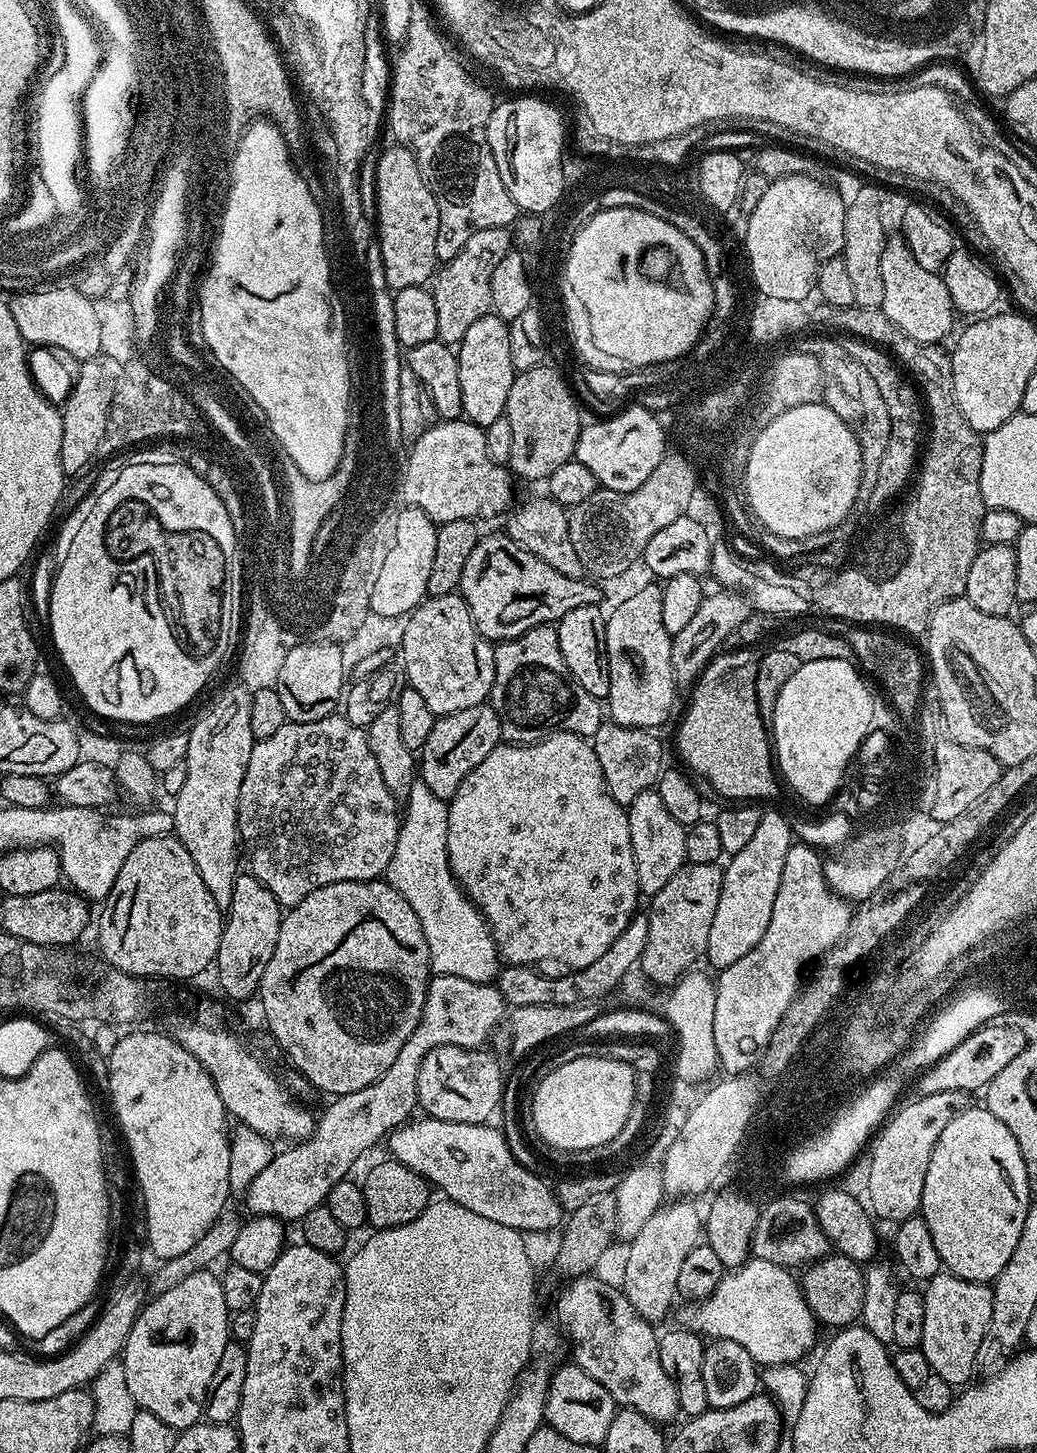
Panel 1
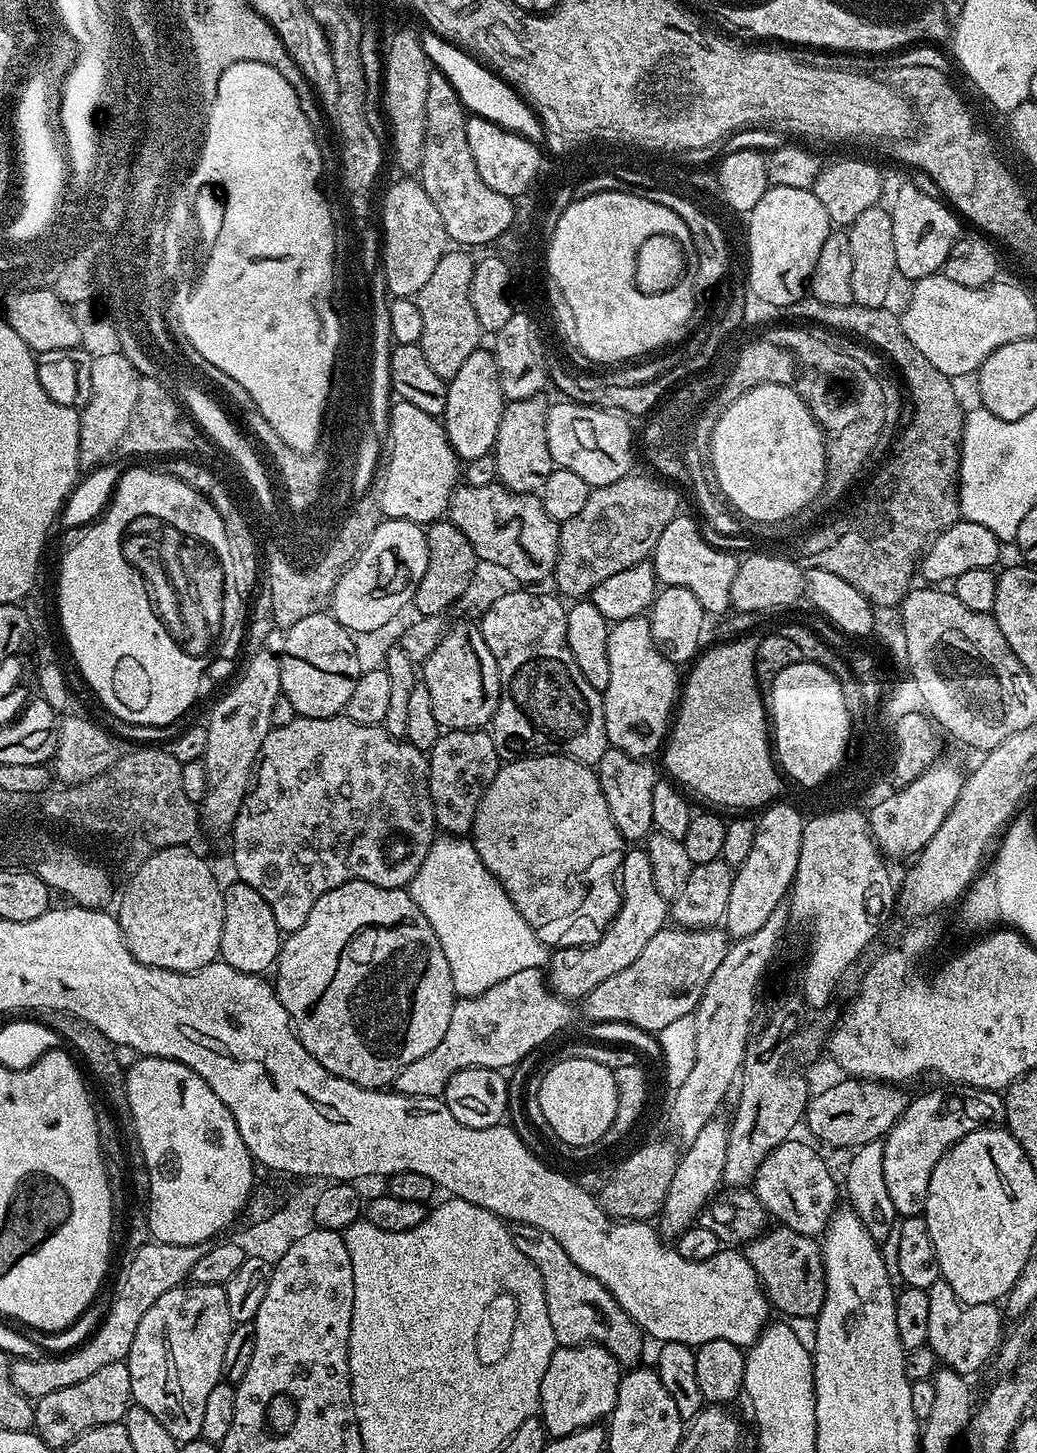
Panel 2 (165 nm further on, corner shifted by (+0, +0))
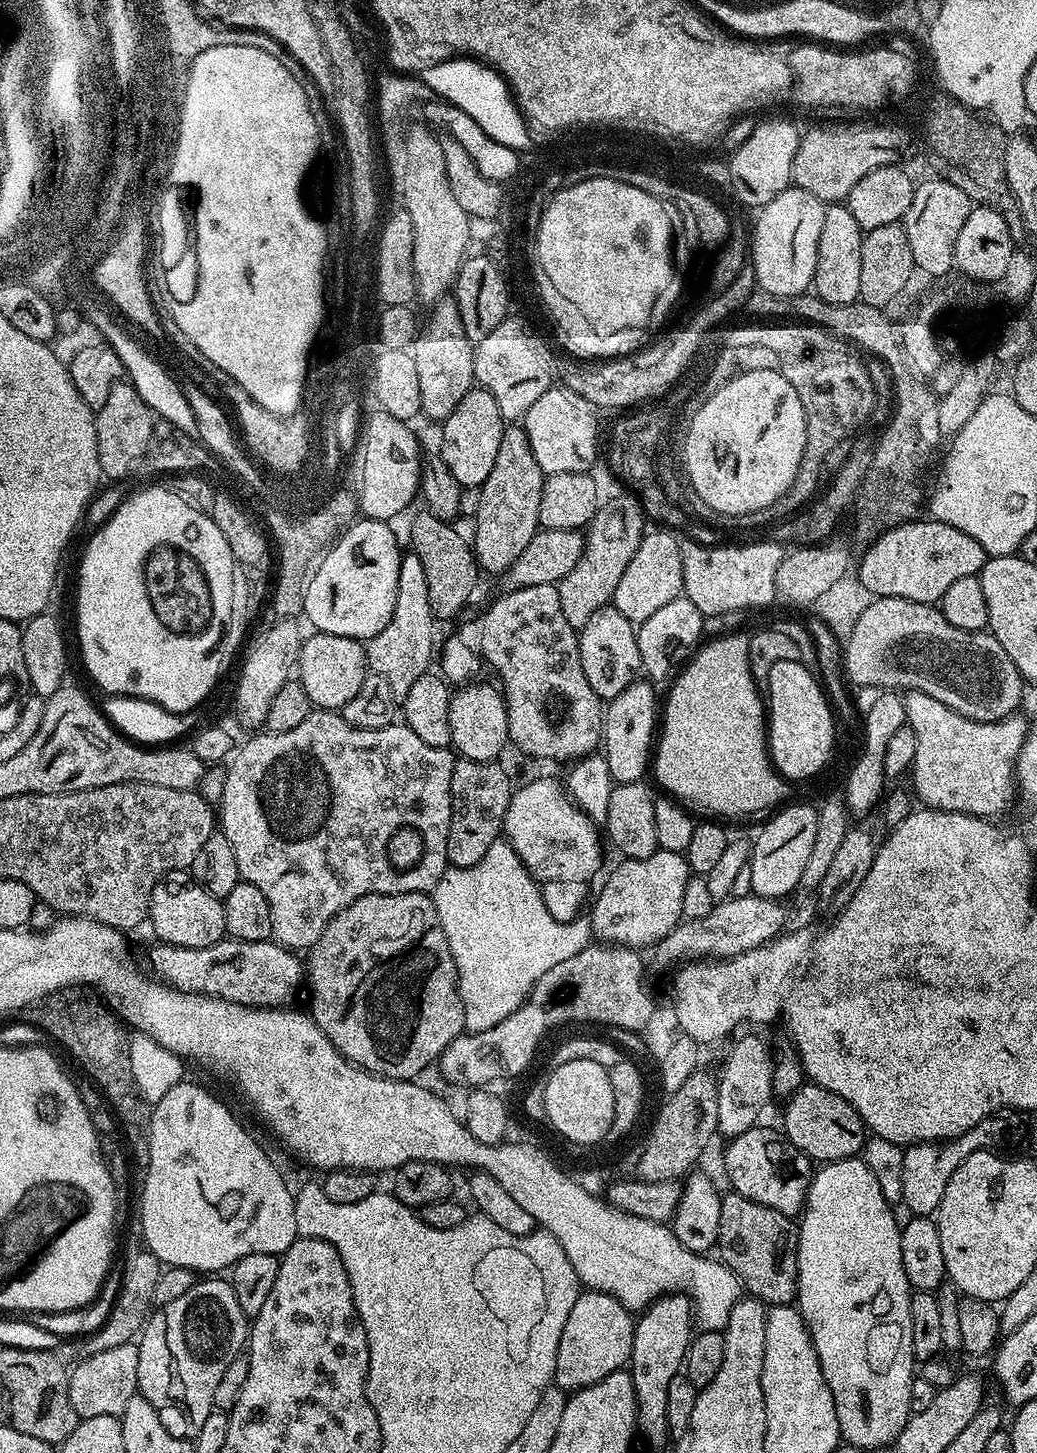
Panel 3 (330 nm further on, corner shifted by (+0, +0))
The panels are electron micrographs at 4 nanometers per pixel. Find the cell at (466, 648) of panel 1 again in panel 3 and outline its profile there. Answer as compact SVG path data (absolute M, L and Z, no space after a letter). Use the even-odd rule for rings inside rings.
M469 682L452 692L450 702L451 747L465 760L493 762L501 759L504 747L509 747L508 708L504 705L504 693L495 683Z

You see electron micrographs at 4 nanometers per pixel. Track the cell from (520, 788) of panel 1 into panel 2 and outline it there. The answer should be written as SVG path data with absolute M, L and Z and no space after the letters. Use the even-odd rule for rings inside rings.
M555 754L523 756L521 760L501 763L494 782L482 794L470 839L486 870L498 878L518 914L549 949L581 948L598 942L618 914L618 873L626 841L614 818L610 818L600 779L589 765Z

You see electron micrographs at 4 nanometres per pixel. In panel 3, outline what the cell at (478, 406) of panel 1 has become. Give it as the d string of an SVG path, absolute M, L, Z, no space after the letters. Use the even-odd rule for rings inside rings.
M473 386L466 398L458 402L454 414L443 420L444 441L438 448L438 455L444 459L461 489L479 488L486 482L486 478L490 478L490 469L494 467L494 458L498 454L505 427L506 421L498 410L498 402L494 402L494 394L479 386Z

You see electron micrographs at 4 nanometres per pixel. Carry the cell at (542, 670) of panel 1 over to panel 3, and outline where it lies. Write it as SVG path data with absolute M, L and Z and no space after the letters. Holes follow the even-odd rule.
M555 584L526 586L497 597L480 620L478 652L487 667L489 664L500 675L504 705L508 708L509 741L517 744L526 755L537 756L540 760L575 762L593 755L602 744L602 701L594 690L590 690L590 682L586 682L580 657L580 637L577 629L566 622L566 614L562 614L559 587Z

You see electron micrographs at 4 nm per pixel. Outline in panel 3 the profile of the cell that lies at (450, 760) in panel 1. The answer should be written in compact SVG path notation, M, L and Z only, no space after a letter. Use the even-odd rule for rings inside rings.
M460 758L456 761L450 778L452 821L446 846L448 863L453 868L469 868L482 862L482 858L486 858L486 850L490 850L495 840L501 839L506 810L514 791L514 784L508 781L502 765L491 760L474 762Z

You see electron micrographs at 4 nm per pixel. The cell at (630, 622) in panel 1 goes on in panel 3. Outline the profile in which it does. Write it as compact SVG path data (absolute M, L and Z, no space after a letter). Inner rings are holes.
M637 679L625 692L607 701L603 709L604 730L602 733L602 755L616 784L641 782L650 772L650 757L654 752L654 741L658 736L657 689L647 679Z

